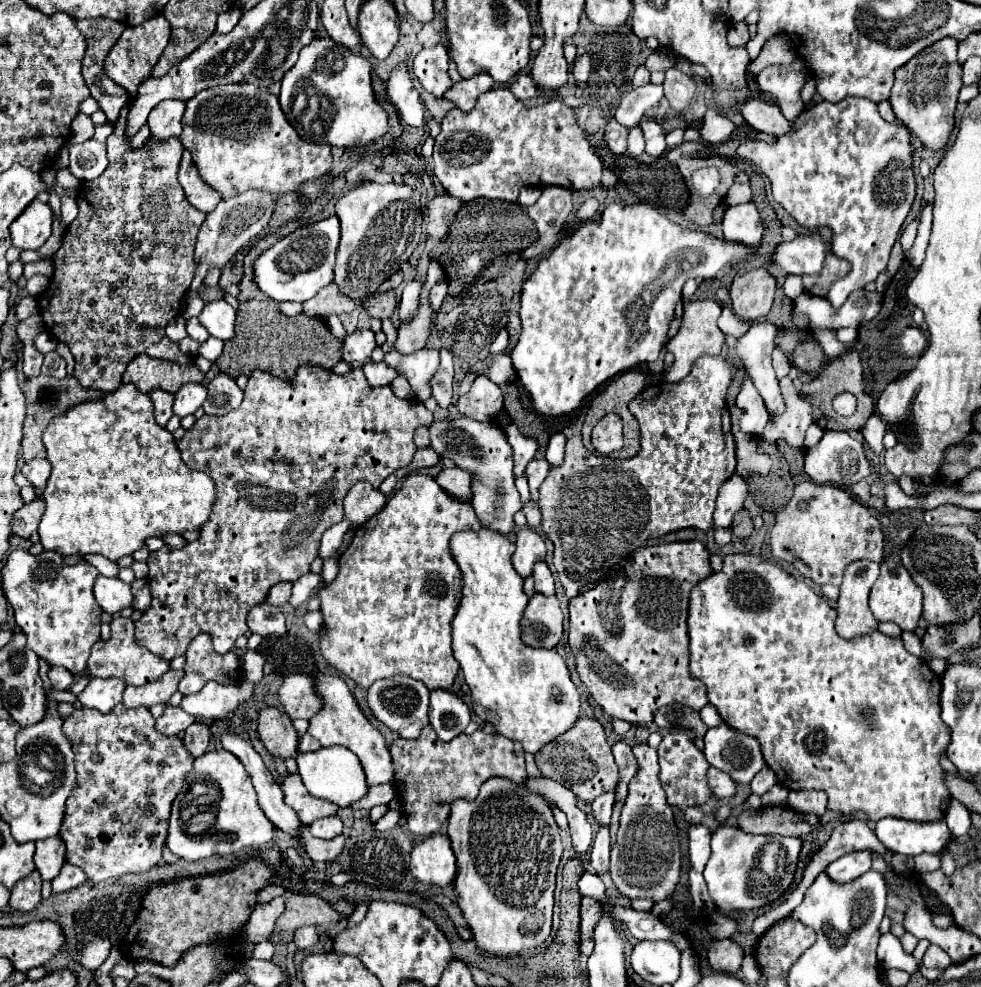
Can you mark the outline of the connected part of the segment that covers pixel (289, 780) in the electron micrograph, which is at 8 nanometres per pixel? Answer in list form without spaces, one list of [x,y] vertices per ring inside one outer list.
[[[288,774],[280,786],[284,792],[284,804],[296,812],[300,824],[304,824],[304,826],[310,826],[318,818],[332,816],[338,810],[336,804],[322,800],[322,798],[314,798],[306,790],[306,786],[302,784],[298,774]]]

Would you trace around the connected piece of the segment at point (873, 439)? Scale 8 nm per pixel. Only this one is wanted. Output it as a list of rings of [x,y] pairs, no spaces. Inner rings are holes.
[[[874,412],[874,414],[870,416],[870,420],[864,424],[862,436],[864,436],[866,444],[868,444],[872,450],[876,450],[878,454],[882,454],[882,450],[884,450],[884,444],[882,444],[884,432],[886,432],[886,422],[882,420],[882,416],[880,416],[878,412]]]

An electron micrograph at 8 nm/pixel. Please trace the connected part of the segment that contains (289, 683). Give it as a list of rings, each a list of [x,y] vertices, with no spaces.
[[[304,674],[286,676],[278,688],[278,700],[292,720],[310,720],[320,710],[320,698],[312,692],[312,678]]]

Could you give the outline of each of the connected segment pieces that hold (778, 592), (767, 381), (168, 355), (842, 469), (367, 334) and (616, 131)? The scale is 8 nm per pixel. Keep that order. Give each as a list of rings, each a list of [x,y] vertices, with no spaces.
[[[726,554],[724,566],[720,572],[712,572],[708,578],[694,584],[690,592],[690,606],[688,606],[688,638],[690,638],[690,674],[692,678],[700,680],[708,688],[708,700],[712,706],[718,708],[722,720],[742,732],[750,734],[760,742],[762,756],[768,766],[780,778],[780,786],[788,790],[824,790],[828,796],[828,808],[854,814],[864,812],[870,820],[878,822],[880,818],[894,816],[902,820],[914,822],[932,822],[940,820],[948,808],[948,790],[940,776],[944,770],[938,764],[938,756],[944,754],[948,746],[948,726],[940,720],[940,678],[928,668],[924,660],[910,654],[902,638],[890,638],[880,632],[856,636],[856,640],[844,640],[834,630],[836,610],[824,602],[824,598],[812,590],[806,582],[790,576],[778,564],[772,564],[754,554]]]
[[[770,322],[752,324],[750,330],[736,340],[736,354],[742,368],[750,374],[756,390],[766,402],[770,416],[780,416],[784,412],[784,400],[780,396],[778,380],[774,376],[770,354],[774,350],[776,326]]]
[[[164,336],[164,340],[160,340],[160,344],[154,344],[152,348],[148,348],[146,354],[152,356],[152,358],[164,358],[164,360],[170,360],[170,362],[176,362],[176,364],[190,364],[192,362],[192,358],[184,356],[178,350],[178,344],[172,342],[166,336]]]
[[[826,430],[820,444],[806,452],[804,470],[816,484],[836,484],[836,486],[848,488],[870,474],[870,464],[864,456],[862,444],[858,440],[854,440],[848,432]]]
[[[362,328],[352,332],[346,338],[346,350],[344,350],[344,360],[348,364],[364,364],[368,362],[372,350],[376,348],[376,338],[370,328]]]
[[[610,120],[606,124],[606,134],[604,140],[608,144],[608,148],[614,154],[624,154],[626,152],[626,136],[628,136],[628,128],[624,128],[622,124],[618,124],[616,120]]]

